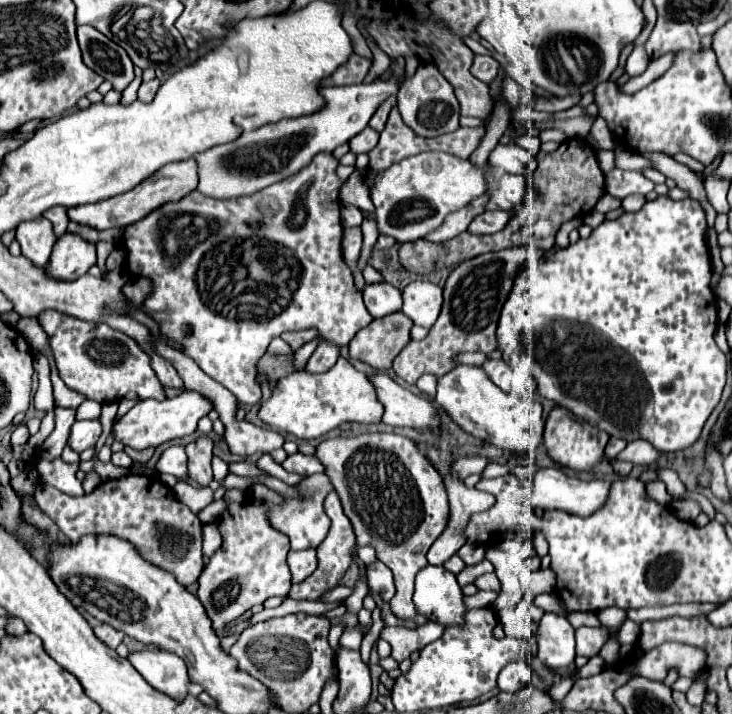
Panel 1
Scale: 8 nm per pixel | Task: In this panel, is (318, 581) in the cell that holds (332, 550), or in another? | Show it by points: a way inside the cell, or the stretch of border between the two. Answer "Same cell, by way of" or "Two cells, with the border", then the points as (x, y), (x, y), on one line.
Same cell, by way of (327, 564)

